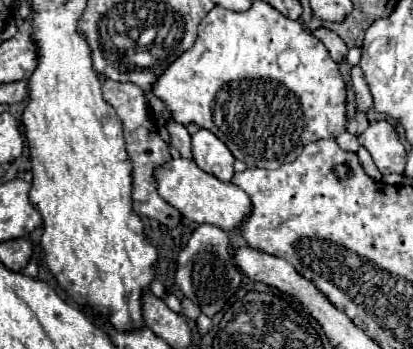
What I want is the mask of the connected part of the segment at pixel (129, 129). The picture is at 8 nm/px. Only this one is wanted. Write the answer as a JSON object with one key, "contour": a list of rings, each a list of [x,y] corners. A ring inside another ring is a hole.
{"contour":[[[105,80],[105,84],[103,84],[103,98],[105,98],[107,104],[111,104],[115,108],[117,116],[123,122],[125,146],[127,146],[127,154],[129,154],[129,160],[131,160],[131,166],[133,166],[133,210],[137,214],[155,218],[161,224],[169,226],[169,228],[177,226],[181,222],[179,212],[175,208],[171,208],[167,202],[163,202],[163,198],[159,198],[159,194],[155,190],[153,170],[155,170],[155,166],[171,160],[171,154],[169,154],[169,144],[163,142],[159,138],[159,134],[157,134],[157,128],[155,128],[153,118],[149,114],[143,90],[139,86],[135,86],[135,84],[131,84],[131,82],[121,84],[121,82]]]}

